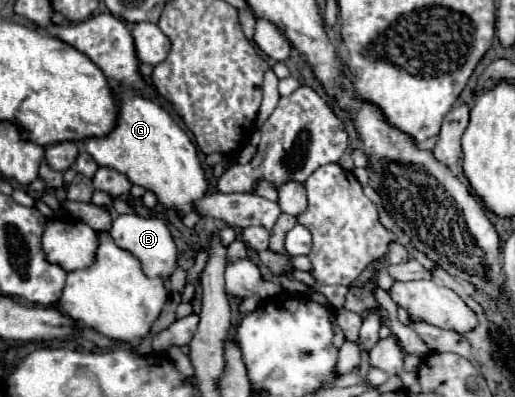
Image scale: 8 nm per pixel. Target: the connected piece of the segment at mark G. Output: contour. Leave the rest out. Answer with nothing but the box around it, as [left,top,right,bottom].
[85,88,209,218]

